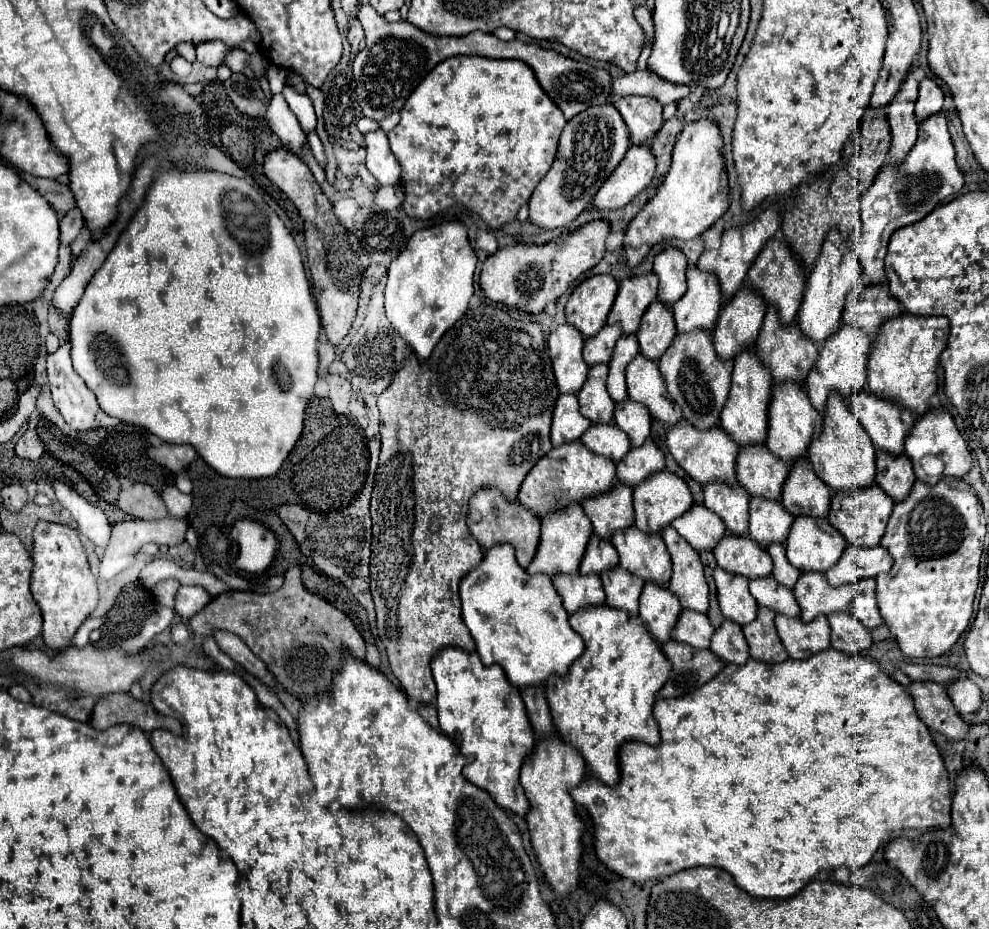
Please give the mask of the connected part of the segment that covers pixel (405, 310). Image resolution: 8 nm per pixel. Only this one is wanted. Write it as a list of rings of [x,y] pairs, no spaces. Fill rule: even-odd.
[[[445,221],[435,227],[419,229],[407,243],[405,251],[399,253],[389,265],[389,277],[387,277],[387,289],[385,289],[385,309],[387,317],[393,325],[393,329],[409,343],[409,347],[419,355],[421,361],[425,361],[443,333],[465,315],[469,299],[473,297],[473,273],[475,273],[475,251],[469,243],[467,227],[461,221]]]

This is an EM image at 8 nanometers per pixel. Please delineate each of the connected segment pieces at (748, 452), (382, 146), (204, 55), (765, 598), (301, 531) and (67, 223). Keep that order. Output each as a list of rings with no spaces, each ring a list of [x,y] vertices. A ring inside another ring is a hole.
[[[763,445],[763,449],[739,449],[739,485],[743,485],[749,491],[749,495],[779,499],[787,475],[789,465],[783,465],[779,457],[771,457],[767,445]]]
[[[383,129],[365,133],[365,151],[367,151],[367,169],[379,181],[379,185],[397,185],[399,183],[399,163],[391,153],[387,135]]]
[[[211,41],[197,45],[197,61],[203,65],[223,65],[223,57],[231,51],[229,45],[223,45],[223,41]]]
[[[761,577],[761,579],[749,579],[749,591],[755,597],[759,605],[765,605],[777,613],[795,617],[799,615],[799,605],[793,597],[791,589],[783,589],[773,577]]]
[[[283,505],[279,509],[279,517],[287,525],[291,535],[297,539],[297,543],[303,543],[303,539],[305,539],[305,525],[307,525],[307,519],[309,519],[307,509],[303,509],[299,505]]]
[[[73,209],[71,213],[61,217],[61,245],[71,245],[75,241],[75,237],[79,235],[81,227],[83,227],[83,215],[79,209]]]

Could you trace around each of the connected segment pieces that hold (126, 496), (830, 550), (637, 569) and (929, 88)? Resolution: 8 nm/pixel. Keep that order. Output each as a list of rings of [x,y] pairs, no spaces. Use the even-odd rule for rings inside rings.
[[[135,483],[119,493],[119,509],[133,515],[135,519],[163,519],[167,507],[159,493],[145,483]]]
[[[795,517],[787,535],[787,559],[799,571],[825,573],[839,561],[845,549],[847,539],[829,521]]]
[[[631,525],[631,529],[619,529],[619,533],[611,537],[611,543],[619,553],[619,565],[633,575],[659,585],[669,581],[671,557],[659,533],[639,533],[639,529]]]
[[[923,79],[919,87],[919,99],[915,103],[915,117],[917,121],[923,121],[931,117],[933,113],[939,113],[943,107],[943,91],[933,79]]]

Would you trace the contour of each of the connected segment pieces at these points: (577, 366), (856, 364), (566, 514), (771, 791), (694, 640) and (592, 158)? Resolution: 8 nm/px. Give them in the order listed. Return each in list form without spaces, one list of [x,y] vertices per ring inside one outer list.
[[[569,323],[559,325],[549,335],[549,355],[557,379],[557,387],[561,393],[573,393],[583,387],[587,381],[589,367],[583,361],[583,343],[585,337]]]
[[[839,325],[839,329],[827,337],[819,351],[819,361],[815,363],[815,371],[807,375],[807,393],[811,397],[811,403],[817,411],[823,413],[825,401],[831,391],[841,393],[845,399],[851,397],[859,387],[867,383],[867,357],[869,357],[871,341],[865,333],[859,333],[855,325]]]
[[[567,505],[567,509],[563,509],[563,513],[551,513],[551,517],[543,517],[539,549],[537,549],[531,565],[527,567],[527,571],[531,575],[547,573],[551,577],[555,573],[577,573],[591,535],[593,535],[593,525],[591,525],[589,517],[585,515],[585,511],[581,509],[581,505]]]
[[[825,649],[809,659],[765,665],[753,657],[745,665],[727,665],[715,679],[695,689],[689,695],[677,697],[677,701],[657,701],[653,715],[661,729],[661,745],[647,745],[641,741],[625,741],[619,747],[621,779],[615,787],[609,787],[587,775],[569,793],[575,803],[583,805],[595,827],[595,851],[597,859],[613,873],[631,879],[635,885],[643,885],[651,879],[663,879],[689,867],[721,867],[733,875],[737,885],[753,897],[793,897],[799,893],[821,869],[849,867],[859,869],[869,863],[879,845],[897,839],[917,839],[929,829],[947,829],[951,825],[951,787],[945,763],[935,747],[929,729],[917,717],[913,699],[897,681],[879,669],[879,663],[871,657],[847,655],[835,649]]]
[[[683,609],[679,613],[679,625],[675,625],[675,633],[671,637],[679,643],[687,643],[695,649],[707,649],[709,639],[713,635],[713,625],[705,613],[695,613],[691,609]]]
[[[611,103],[595,105],[575,115],[567,121],[561,133],[553,167],[529,199],[529,219],[541,229],[569,225],[589,207],[589,201],[593,201],[593,195],[599,191],[603,181],[625,157],[627,147],[627,125],[623,125],[623,117],[619,117],[619,111]]]

